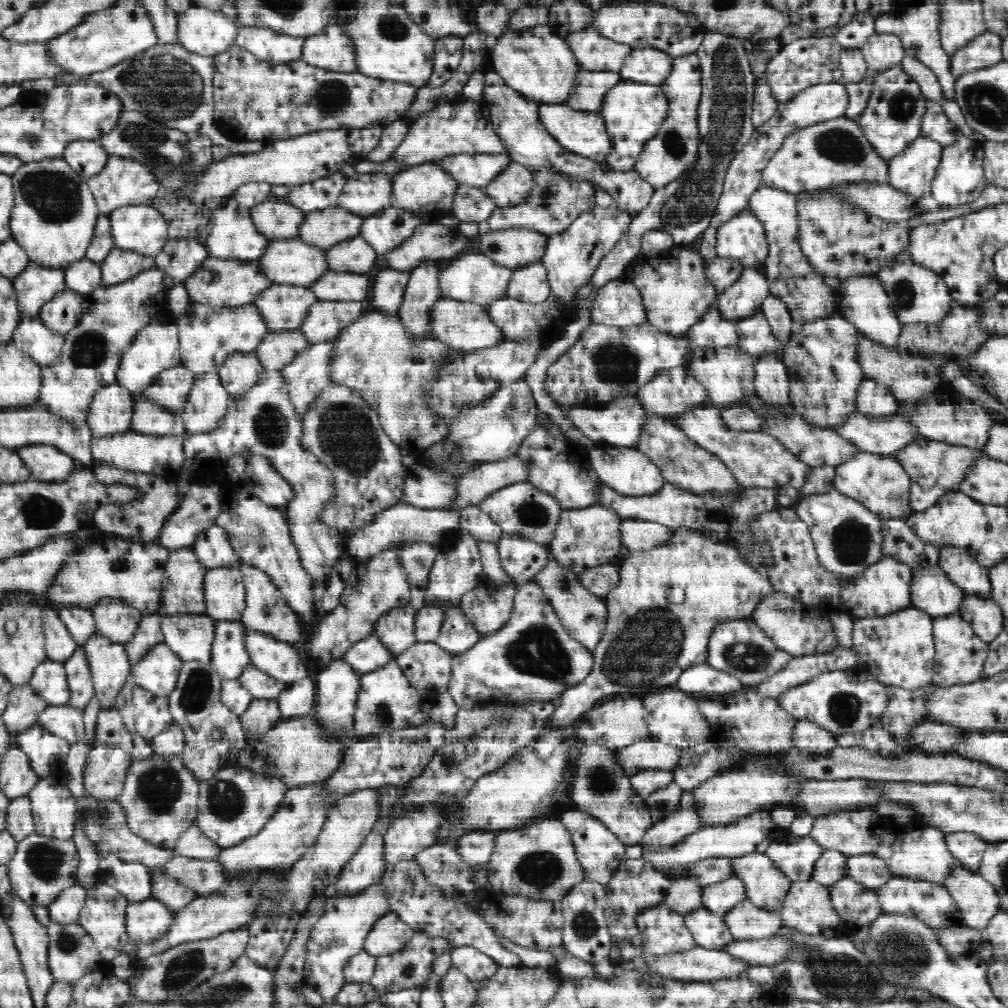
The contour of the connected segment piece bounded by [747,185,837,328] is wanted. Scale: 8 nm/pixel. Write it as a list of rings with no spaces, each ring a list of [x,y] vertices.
[[[760,185],[756,192],[753,192],[747,208],[764,225],[764,234],[769,245],[769,254],[765,260],[765,274],[770,285],[769,294],[781,298],[793,317],[795,328],[800,328],[804,324],[833,317],[836,314],[837,298],[801,252],[795,205],[797,200],[794,195],[796,194],[770,185]]]

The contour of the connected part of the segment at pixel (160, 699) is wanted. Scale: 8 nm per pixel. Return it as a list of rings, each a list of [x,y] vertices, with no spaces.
[[[130,680],[118,692],[115,707],[120,711],[126,730],[148,740],[174,724],[169,698],[147,691]]]

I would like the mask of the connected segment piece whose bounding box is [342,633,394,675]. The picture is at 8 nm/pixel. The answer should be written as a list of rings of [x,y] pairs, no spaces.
[[[373,633],[364,640],[355,642],[342,656],[342,659],[352,667],[354,673],[372,672],[378,667],[392,661],[392,651]]]

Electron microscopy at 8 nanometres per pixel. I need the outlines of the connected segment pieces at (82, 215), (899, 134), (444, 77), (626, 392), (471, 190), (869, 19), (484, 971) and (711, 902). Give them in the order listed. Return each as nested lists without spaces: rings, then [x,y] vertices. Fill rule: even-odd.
[[[62,157],[23,163],[11,175],[14,191],[11,239],[24,248],[31,263],[44,268],[66,268],[84,259],[101,213],[86,180]]]
[[[901,64],[875,74],[869,101],[857,121],[864,131],[864,136],[882,159],[889,161],[921,136],[926,102],[927,98],[922,95],[920,85],[912,79],[910,73],[902,69]]]
[[[457,36],[436,39],[434,52],[434,70],[424,87],[438,88],[453,77],[454,71],[460,66],[464,40]]]
[[[593,323],[547,368],[546,391],[564,411],[608,402],[614,400],[614,396],[636,397],[639,389],[665,368],[688,366],[692,352],[690,343],[691,339],[686,335],[674,337],[648,323],[630,327]]]
[[[459,185],[450,214],[462,222],[479,223],[490,218],[497,207],[498,204],[484,191],[484,187]]]
[[[857,10],[854,18],[834,35],[835,40],[844,49],[860,49],[875,33],[875,16],[870,12]]]
[[[470,945],[453,947],[451,966],[478,984],[494,976],[499,967],[494,959]]]
[[[734,875],[722,882],[705,886],[702,891],[703,907],[723,918],[729,910],[746,899],[744,883]]]

